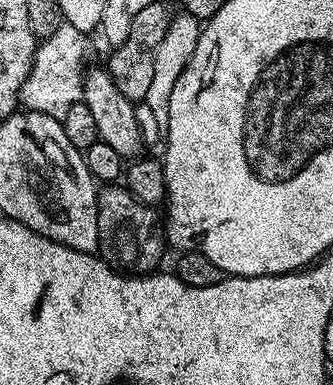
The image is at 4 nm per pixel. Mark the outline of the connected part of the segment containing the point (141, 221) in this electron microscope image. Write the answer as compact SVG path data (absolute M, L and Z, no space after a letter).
M121 185L104 186L97 194L98 250L100 256L121 271L146 273L156 270L163 253L164 242L159 229L155 227L156 213L150 206L143 204L130 195Z

